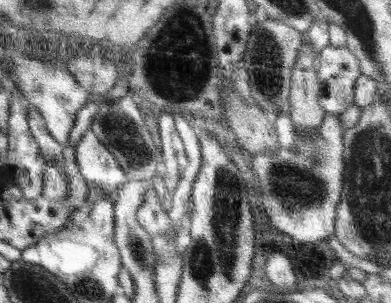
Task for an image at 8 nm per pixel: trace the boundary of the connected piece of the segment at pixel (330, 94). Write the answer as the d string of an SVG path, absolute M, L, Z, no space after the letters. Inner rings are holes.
M329 44L318 55L317 71L320 83L318 104L327 114L343 113L352 103L356 79L362 74L358 59L346 45L335 47Z

